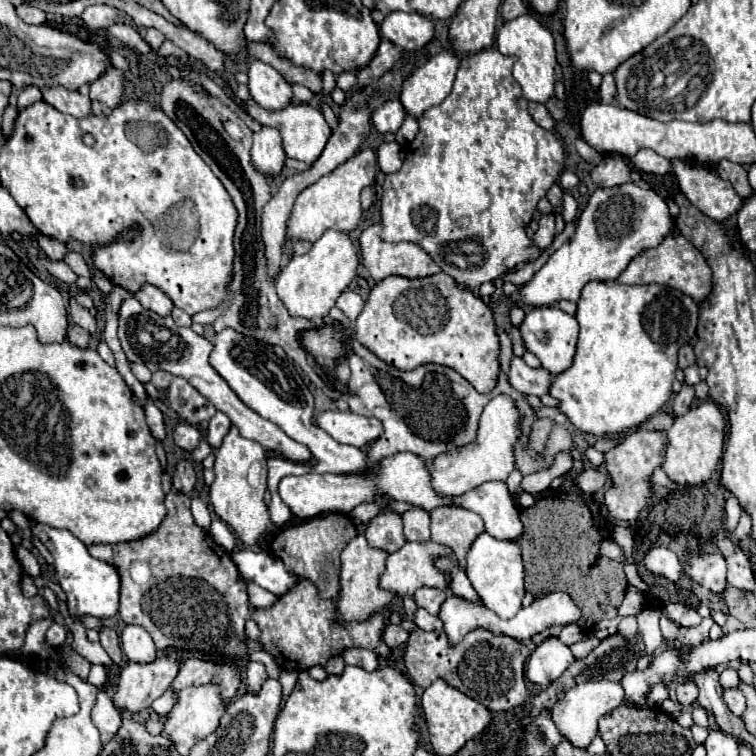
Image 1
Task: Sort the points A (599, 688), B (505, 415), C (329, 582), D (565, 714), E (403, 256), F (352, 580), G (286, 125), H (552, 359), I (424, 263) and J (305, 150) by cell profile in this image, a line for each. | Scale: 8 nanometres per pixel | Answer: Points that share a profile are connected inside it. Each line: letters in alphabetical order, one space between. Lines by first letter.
A D
B
C
E I
F
G J
H

